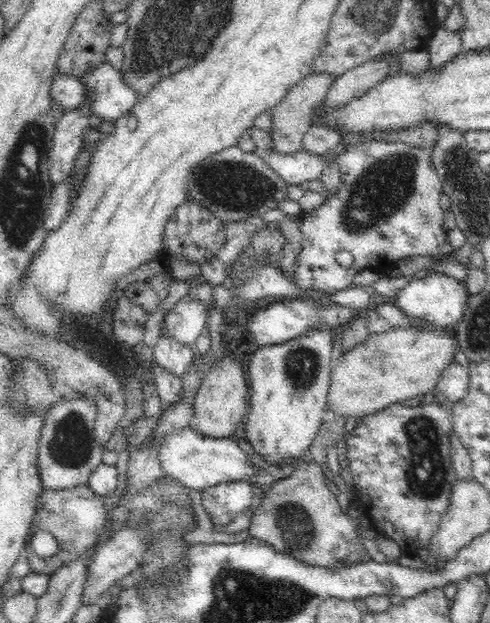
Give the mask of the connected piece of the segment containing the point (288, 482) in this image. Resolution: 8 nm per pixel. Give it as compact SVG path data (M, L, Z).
M302 463L296 472L288 478L274 481L271 489L262 499L262 503L252 511L249 536L256 540L263 540L276 552L287 554L294 560L299 560L308 566L321 566L322 568L346 568L358 562L368 562L370 554L366 551L360 535L367 528L368 521L364 514L356 518L347 516L338 505L336 497L328 489L324 482L321 466L313 463Z

